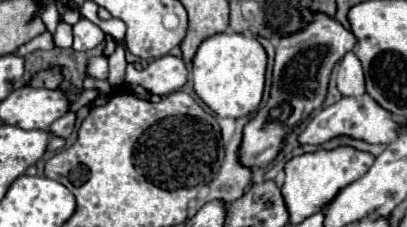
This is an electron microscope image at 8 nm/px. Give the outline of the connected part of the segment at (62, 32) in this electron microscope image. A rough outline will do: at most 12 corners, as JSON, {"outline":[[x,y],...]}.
{"outline":[[59,23],[55,45],[69,47],[73,43],[71,25]]}

